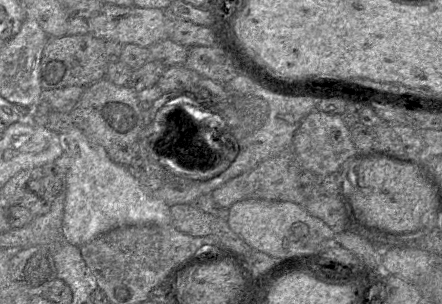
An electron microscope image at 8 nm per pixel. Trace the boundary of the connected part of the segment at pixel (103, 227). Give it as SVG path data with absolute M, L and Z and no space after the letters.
M77 127L60 133L64 152L69 157L65 177L65 204L62 239L80 247L110 230L135 225L172 225L170 206L148 195L127 167L113 162L106 151L88 140Z

